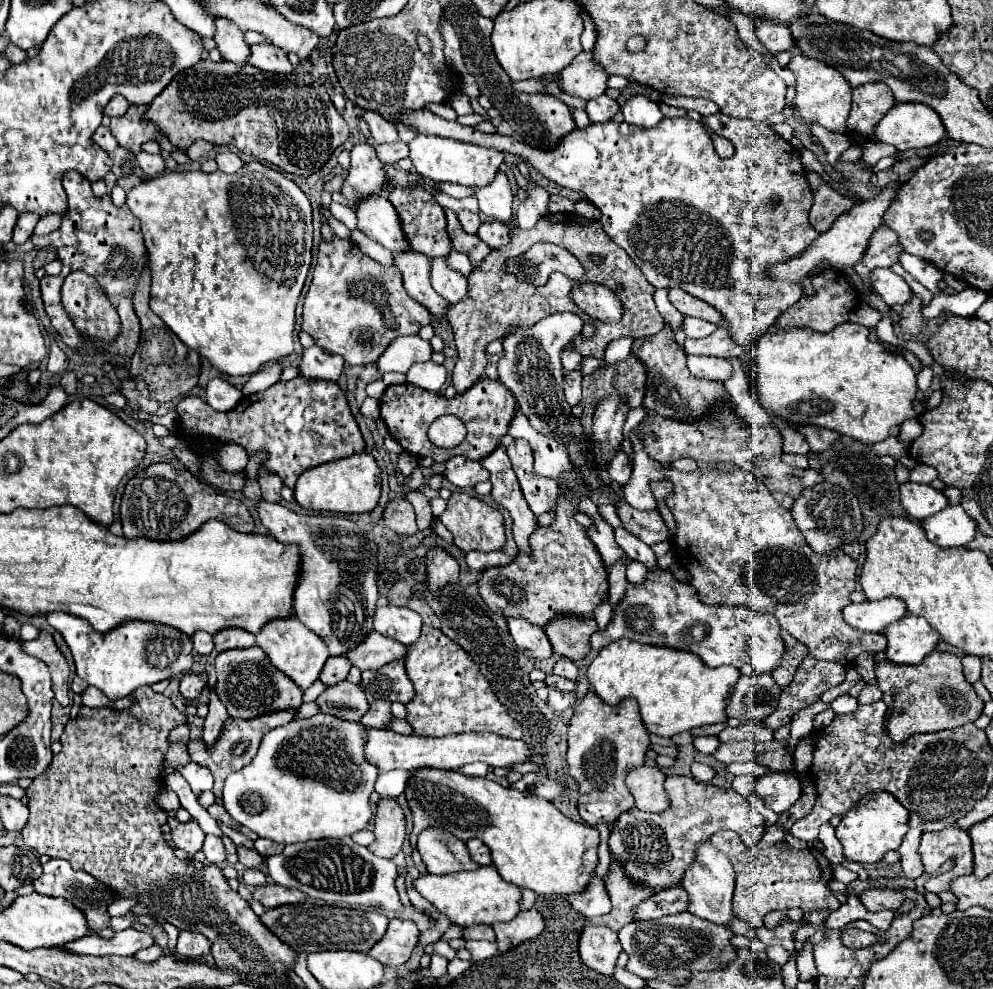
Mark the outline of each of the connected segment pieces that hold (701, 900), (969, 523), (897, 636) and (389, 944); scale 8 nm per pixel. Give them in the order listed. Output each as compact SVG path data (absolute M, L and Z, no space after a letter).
M709 842L697 846L697 862L693 862L683 878L683 888L689 892L689 912L711 920L713 924L725 924L729 926L735 918L731 908L733 898L733 886L735 886L735 872L727 856L723 856L719 850L715 850Z
M961 504L947 506L947 510L921 520L921 526L925 528L927 538L941 548L965 546L977 534L975 522L965 514Z
M905 614L899 622L893 622L883 630L887 638L885 656L895 664L919 664L935 650L941 636L927 624L925 618Z
M391 920L385 936L367 952L371 958L379 960L383 966L399 968L403 966L415 944L417 944L419 930L413 922L409 920Z

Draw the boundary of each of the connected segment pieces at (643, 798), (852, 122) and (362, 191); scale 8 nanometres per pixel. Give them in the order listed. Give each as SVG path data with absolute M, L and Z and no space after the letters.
M639 766L633 768L627 774L627 786L631 790L631 794L635 796L635 806L643 812L663 812L669 806L669 794L665 790L665 772L661 772L657 766Z
M867 82L859 88L853 88L853 106L847 118L847 134L863 136L865 140L873 138L877 122L895 106L893 92L885 84Z
M359 142L351 148L351 168L349 176L341 188L343 196L349 200L349 206L363 196L377 194L383 190L385 184L385 170L377 152L371 144Z

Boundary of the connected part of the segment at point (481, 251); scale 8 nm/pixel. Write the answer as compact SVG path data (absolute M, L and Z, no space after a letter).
M447 210L447 232L449 232L449 238L451 238L451 244L457 252L463 252L469 256L469 260L473 262L475 268L481 266L481 262L485 260L487 254L491 254L493 248L489 248L479 236L475 234L467 234L461 226L459 226L459 220L457 220L457 214Z

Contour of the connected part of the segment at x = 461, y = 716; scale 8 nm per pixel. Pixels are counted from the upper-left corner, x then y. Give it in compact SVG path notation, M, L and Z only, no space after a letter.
M423 626L419 642L405 656L407 674L415 686L415 698L407 704L407 722L419 736L449 736L461 732L495 732L505 738L521 738L521 726L495 698L489 682L473 658L441 630Z

